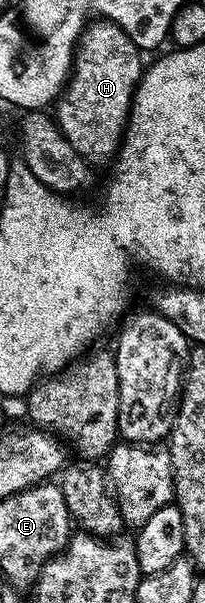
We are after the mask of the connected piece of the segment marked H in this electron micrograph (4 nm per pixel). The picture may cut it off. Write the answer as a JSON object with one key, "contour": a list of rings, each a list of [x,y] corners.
{"contour":[[[107,19],[90,22],[77,40],[77,50],[73,52],[73,69],[69,73],[65,90],[55,104],[55,118],[63,137],[71,141],[71,149],[83,156],[86,163],[108,164],[121,148],[121,141],[125,138],[125,124],[129,121],[129,110],[133,104],[133,94],[137,92],[137,82],[143,74],[141,58],[142,52],[131,41],[131,37],[127,37],[127,33],[119,29],[119,25]]]}

